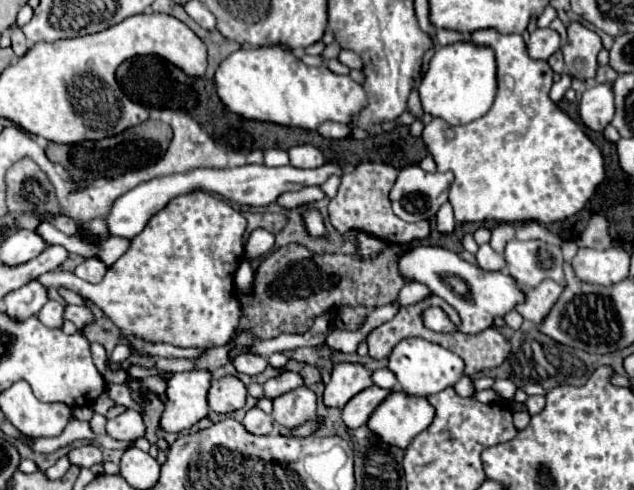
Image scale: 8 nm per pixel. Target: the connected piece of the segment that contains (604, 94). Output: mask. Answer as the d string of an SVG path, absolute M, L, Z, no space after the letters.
M599 83L591 85L579 105L579 115L581 121L593 129L593 131L603 131L611 119L613 119L615 107L613 107L613 87L609 83Z

